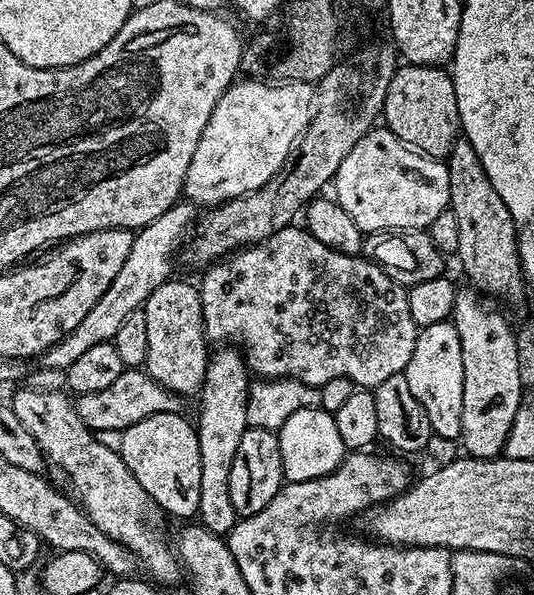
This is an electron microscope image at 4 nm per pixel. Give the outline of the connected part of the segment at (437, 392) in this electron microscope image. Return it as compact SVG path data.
M452 320L431 323L431 327L418 332L415 351L411 351L404 375L411 395L419 399L419 407L423 407L434 434L456 442L461 435L463 415L463 353L459 351L459 335Z

